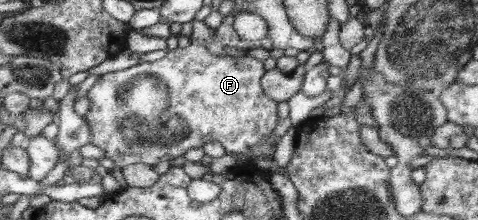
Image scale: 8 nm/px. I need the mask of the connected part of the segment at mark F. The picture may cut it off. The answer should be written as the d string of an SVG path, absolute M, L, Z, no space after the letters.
M195 20L192 22L190 44L183 49L172 49L169 55L160 60L141 62L129 69L100 76L100 80L87 94L90 108L84 119L88 121L92 132L90 143L104 150L106 157L121 168L134 163L152 167L159 162L170 162L173 158L184 156L191 148L202 147L208 141L219 142L230 155L234 152L249 157L272 156L278 142L272 132L278 124L278 101L263 89L262 78L267 72L263 62L248 54L242 57L216 55L208 50L208 44L214 40L214 28L206 21Z

